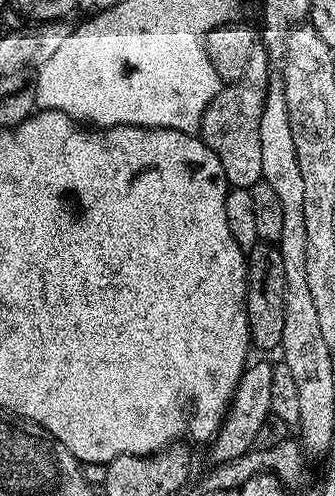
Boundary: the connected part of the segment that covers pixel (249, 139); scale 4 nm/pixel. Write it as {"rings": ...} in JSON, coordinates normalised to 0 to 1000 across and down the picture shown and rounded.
{"rings":[[[770,99],[749,115],[749,131],[716,167],[704,169],[701,179],[651,192],[600,240],[594,278],[618,290],[630,308],[642,308],[642,317],[654,317],[672,363],[696,381],[749,381],[782,367],[785,308],[773,300],[773,240],[785,236],[791,190],[809,157],[803,133],[809,127],[794,105]]]}

